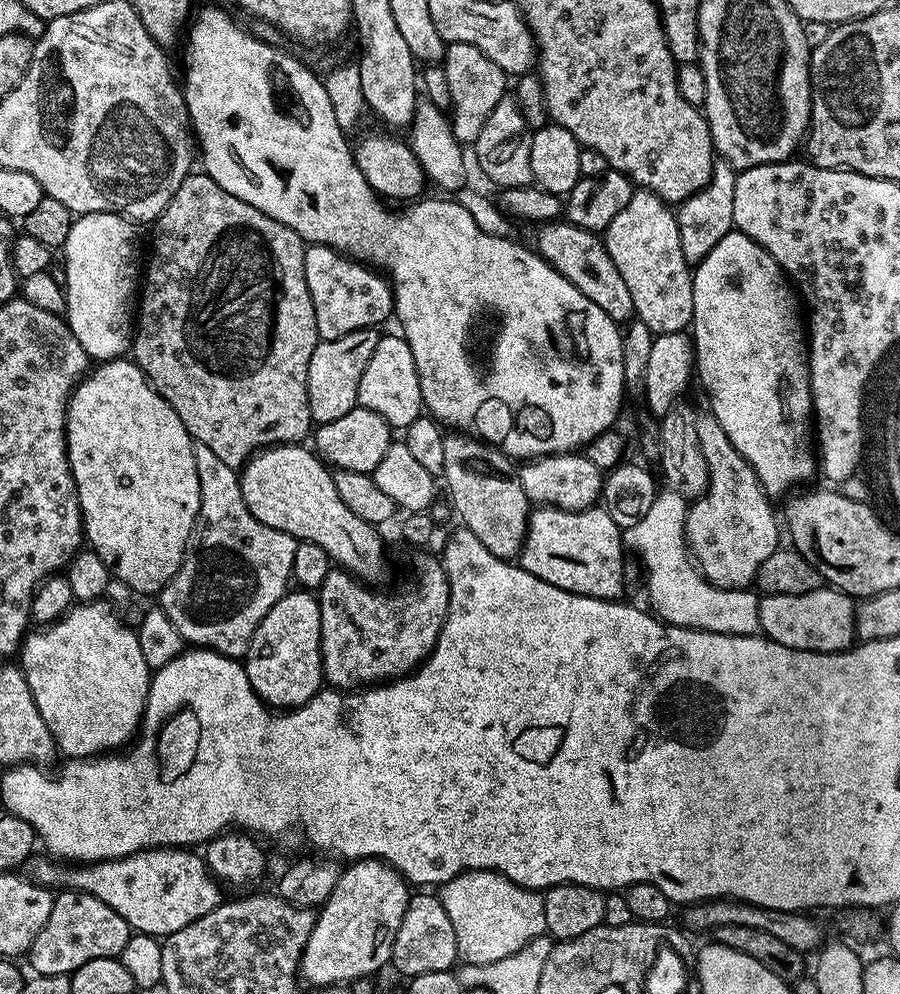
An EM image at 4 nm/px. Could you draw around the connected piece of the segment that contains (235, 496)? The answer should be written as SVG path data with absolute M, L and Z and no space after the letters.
M193 443L192 449L194 466L198 466L200 509L178 574L174 574L174 578L170 578L168 585L159 592L158 604L189 645L207 648L209 652L221 652L223 656L240 658L247 653L258 622L262 622L270 606L274 606L274 602L278 602L289 591L294 550L298 541L282 530L274 530L274 526L258 522L258 518L250 514L242 498L237 469L226 466L226 462L215 456L210 446Z

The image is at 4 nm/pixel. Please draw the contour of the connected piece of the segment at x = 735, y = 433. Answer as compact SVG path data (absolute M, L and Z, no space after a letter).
M735 230L726 234L692 274L694 310L690 335L696 349L695 371L708 391L710 411L722 422L734 450L746 458L769 497L777 498L787 488L817 475L814 455L812 387L808 384L808 349L802 308L789 277L765 248Z

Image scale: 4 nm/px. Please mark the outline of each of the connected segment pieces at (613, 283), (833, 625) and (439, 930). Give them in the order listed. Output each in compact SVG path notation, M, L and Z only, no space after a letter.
M549 222L539 225L535 231L535 251L549 266L558 270L562 278L582 290L582 294L586 294L594 306L602 309L618 326L627 325L635 317L634 298L630 298L626 281L622 279L622 274L618 274L618 266L614 266L603 239L597 233L567 222Z
M821 586L806 594L770 594L759 597L760 632L768 639L794 650L843 652L853 647L856 630L852 627L854 600L831 586Z
M424 890L421 896L413 895L406 906L406 914L402 914L402 926L398 926L398 934L394 937L391 967L396 967L404 975L411 978L418 974L434 974L434 970L449 970L457 963L455 948L455 932L450 917L443 909L439 895Z

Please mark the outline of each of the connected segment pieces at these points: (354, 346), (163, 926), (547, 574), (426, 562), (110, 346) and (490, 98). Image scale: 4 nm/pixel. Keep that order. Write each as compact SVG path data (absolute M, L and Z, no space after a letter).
M379 327L363 328L337 340L317 343L308 363L310 414L317 425L334 422L334 418L342 418L342 414L357 407L358 382L362 382L362 370L366 370L366 362L370 362L370 354L374 354L374 346L378 346L381 335Z
M149 849L135 852L132 856L123 856L120 860L99 860L96 864L81 864L76 867L47 854L36 854L28 861L26 872L43 887L52 888L59 883L58 886L64 890L90 893L120 914L129 929L147 936L163 938L188 926L195 919L202 918L223 903L224 894L219 883L206 868L205 859L199 853L194 853L195 851L187 849Z
M536 506L531 509L524 545L518 557L520 567L534 578L558 586L558 590L573 592L599 600L620 600L626 587L623 566L626 545L622 531L603 506L571 512L561 508Z
M420 550L416 555L416 573L413 574L412 580L404 584L397 592L376 592L375 587L369 586L356 579L350 572L344 571L343 568L333 567L331 572L326 574L324 584L318 590L318 599L320 601L320 613L322 614L322 630L320 631L320 653L322 654L322 666L324 667L324 679L333 689L336 690L360 690L365 686L375 686L389 678L399 678L407 676L409 672L417 669L423 664L424 660L434 650L438 642L438 634L448 617L448 603L450 602L450 586L448 585L448 575L444 569L441 557L439 555L431 556L433 553L428 550Z
M85 212L77 215L66 234L64 255L64 302L66 319L74 338L96 362L119 361L132 347L134 335L134 301L138 296L138 281L142 276L142 256L136 253L137 225L118 212Z
M466 42L448 44L445 47L442 67L446 74L446 86L450 86L450 123L454 138L461 145L475 145L482 126L486 126L486 118L490 118L498 102L505 100L507 92L504 91L507 88L509 91L510 77L494 62L490 62L490 58L486 58L486 54L478 50L478 46L470 46Z

